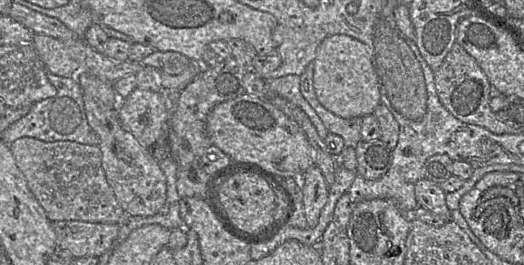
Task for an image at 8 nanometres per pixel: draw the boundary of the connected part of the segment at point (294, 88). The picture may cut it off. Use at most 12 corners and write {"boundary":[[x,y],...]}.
{"boundary":[[300,77],[267,81],[267,94],[300,107],[321,139],[329,131],[300,92]]}

